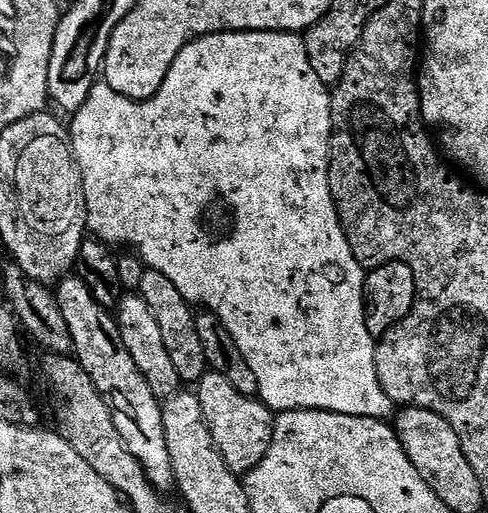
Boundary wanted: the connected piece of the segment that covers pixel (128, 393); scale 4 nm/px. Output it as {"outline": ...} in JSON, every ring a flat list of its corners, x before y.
{"outline":[[73,274,66,276,56,285,55,295,63,319,71,330,75,359,83,366,83,370,87,370,87,378,91,378,95,390,99,390,99,398,103,398,103,402,111,414,111,422,115,424,115,430,119,432,123,446,139,462,139,466,145,471,145,476,153,488,162,494,169,494,169,491,172,493,175,485,171,470,171,456,167,454,167,440,163,438,163,414,161,413,163,404,147,386,143,374,139,374,139,366,135,366,135,358,131,358,127,346,123,346,123,338,121,331,117,328,114,313,110,309,99,306,99,302,95,302,91,290,87,290,83,281]]}

